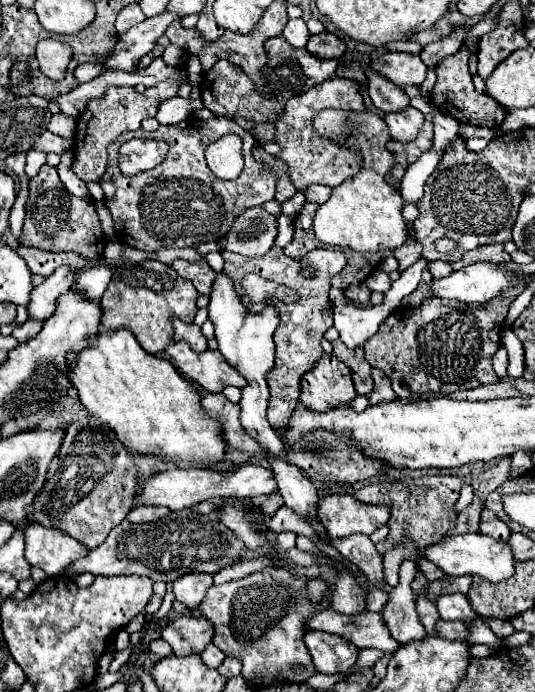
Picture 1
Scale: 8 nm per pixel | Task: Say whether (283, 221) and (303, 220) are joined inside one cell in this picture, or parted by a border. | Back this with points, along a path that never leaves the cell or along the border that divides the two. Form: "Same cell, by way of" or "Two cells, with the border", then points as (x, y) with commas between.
Two cells, with the border (283, 249), (286, 248), (286, 246), (292, 241), (292, 236), (294, 235), (293, 217)

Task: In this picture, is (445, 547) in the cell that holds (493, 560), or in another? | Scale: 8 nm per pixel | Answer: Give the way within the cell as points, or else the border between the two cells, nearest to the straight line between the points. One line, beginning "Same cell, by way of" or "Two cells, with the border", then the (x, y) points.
Same cell, by way of (494, 567), (474, 549)

